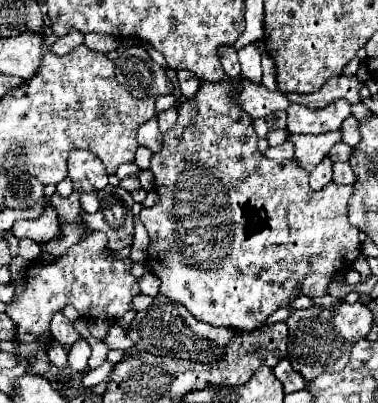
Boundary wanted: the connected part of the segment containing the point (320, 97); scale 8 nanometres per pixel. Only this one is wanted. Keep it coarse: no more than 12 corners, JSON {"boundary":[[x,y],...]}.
{"boundary":[[358,75],[330,77],[308,95],[290,93],[292,103],[312,109],[336,99],[360,103]]}

